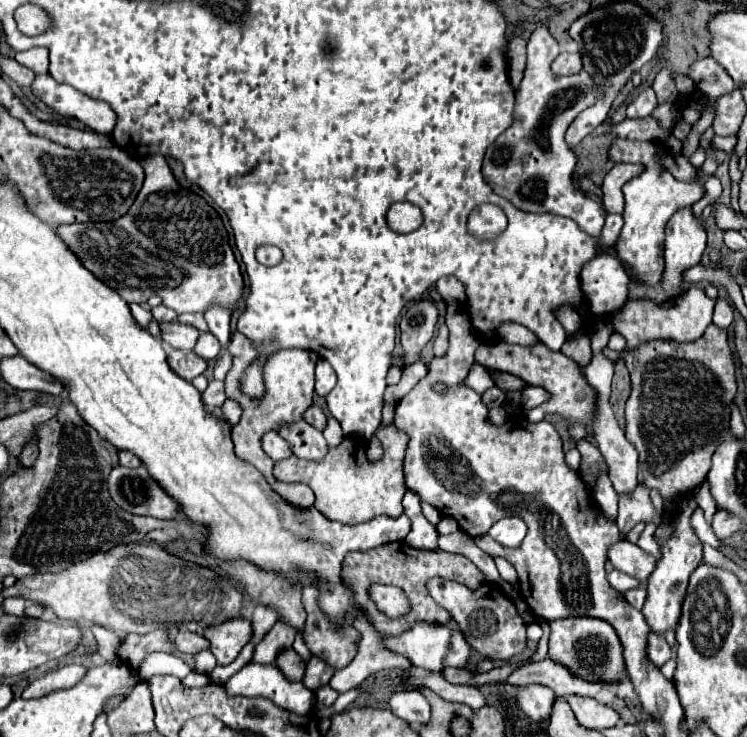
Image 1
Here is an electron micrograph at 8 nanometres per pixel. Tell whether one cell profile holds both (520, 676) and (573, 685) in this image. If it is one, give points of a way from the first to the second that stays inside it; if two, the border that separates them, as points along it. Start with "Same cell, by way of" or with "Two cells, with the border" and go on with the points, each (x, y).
Same cell, by way of (563, 677)

